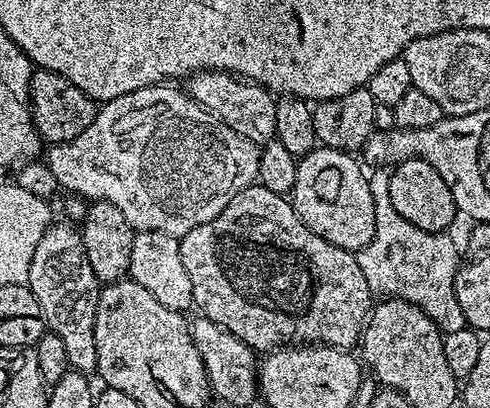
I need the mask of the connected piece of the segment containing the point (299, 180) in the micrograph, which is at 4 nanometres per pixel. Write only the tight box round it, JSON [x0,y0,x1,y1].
[291,145,376,253]

